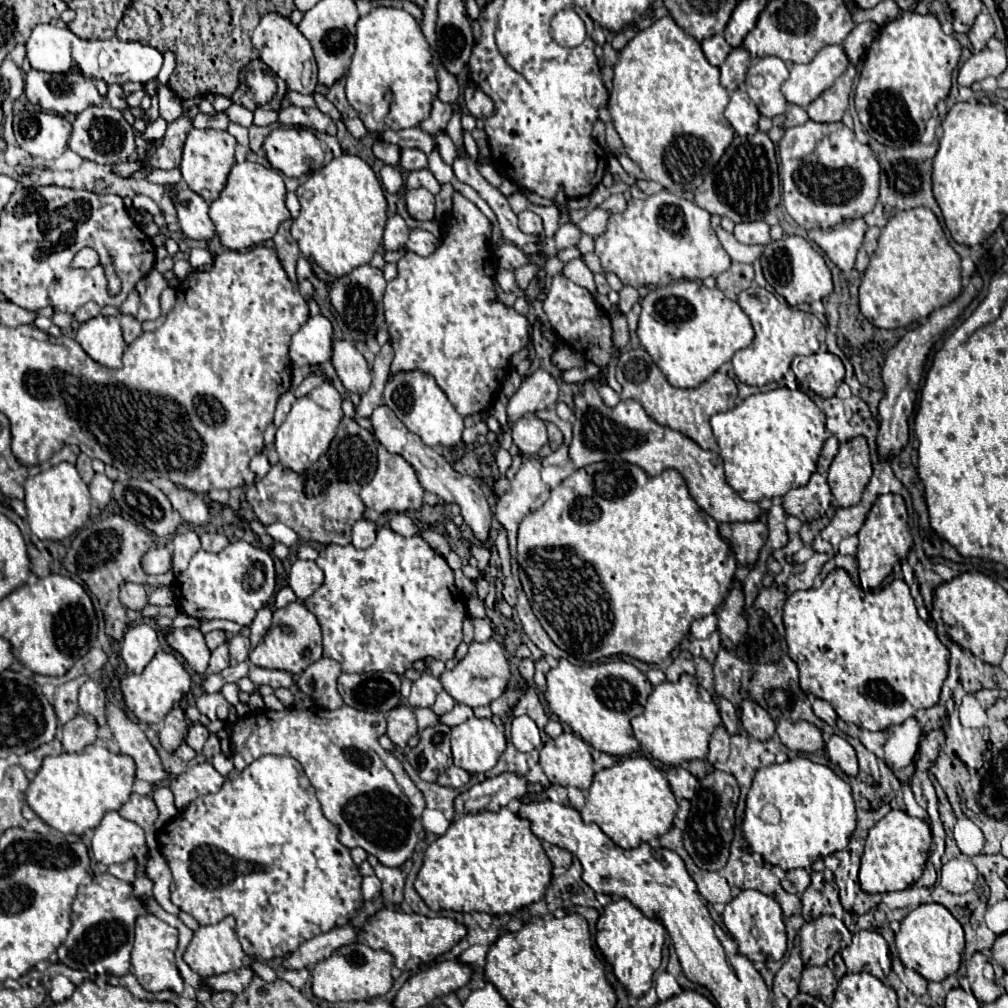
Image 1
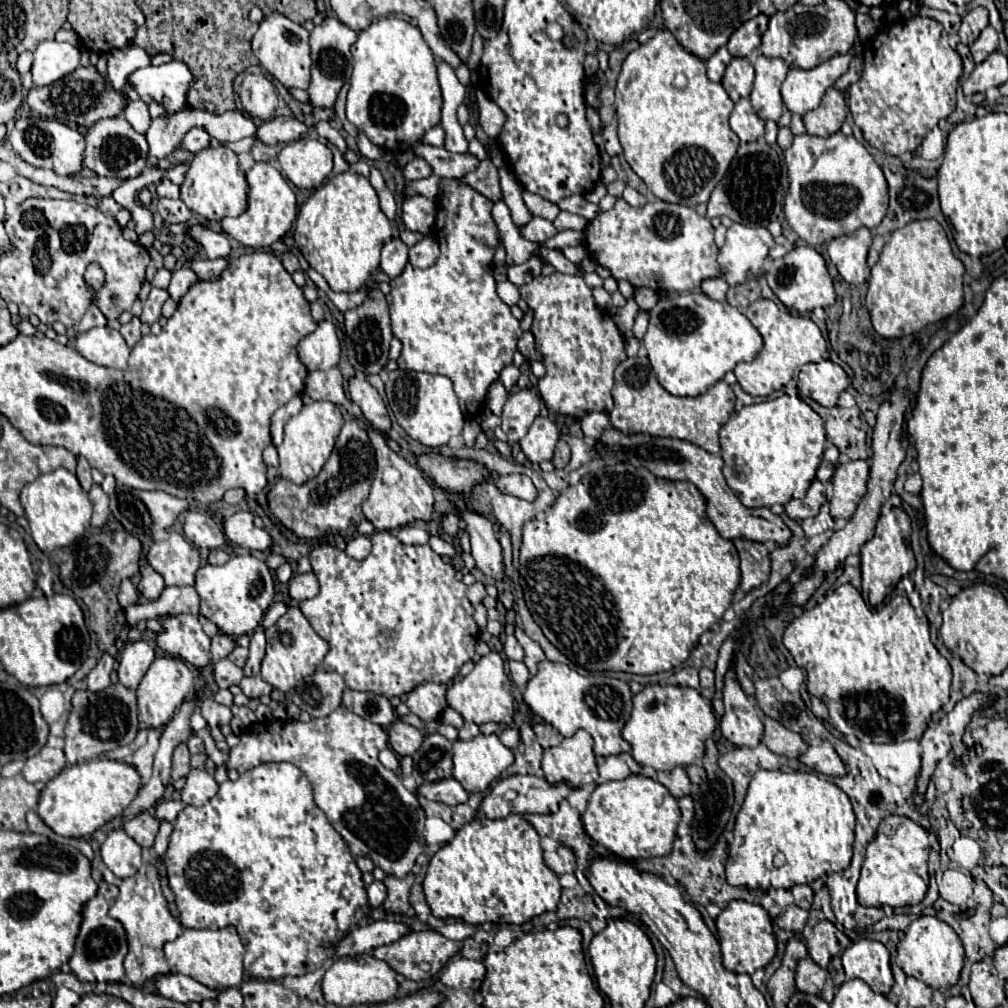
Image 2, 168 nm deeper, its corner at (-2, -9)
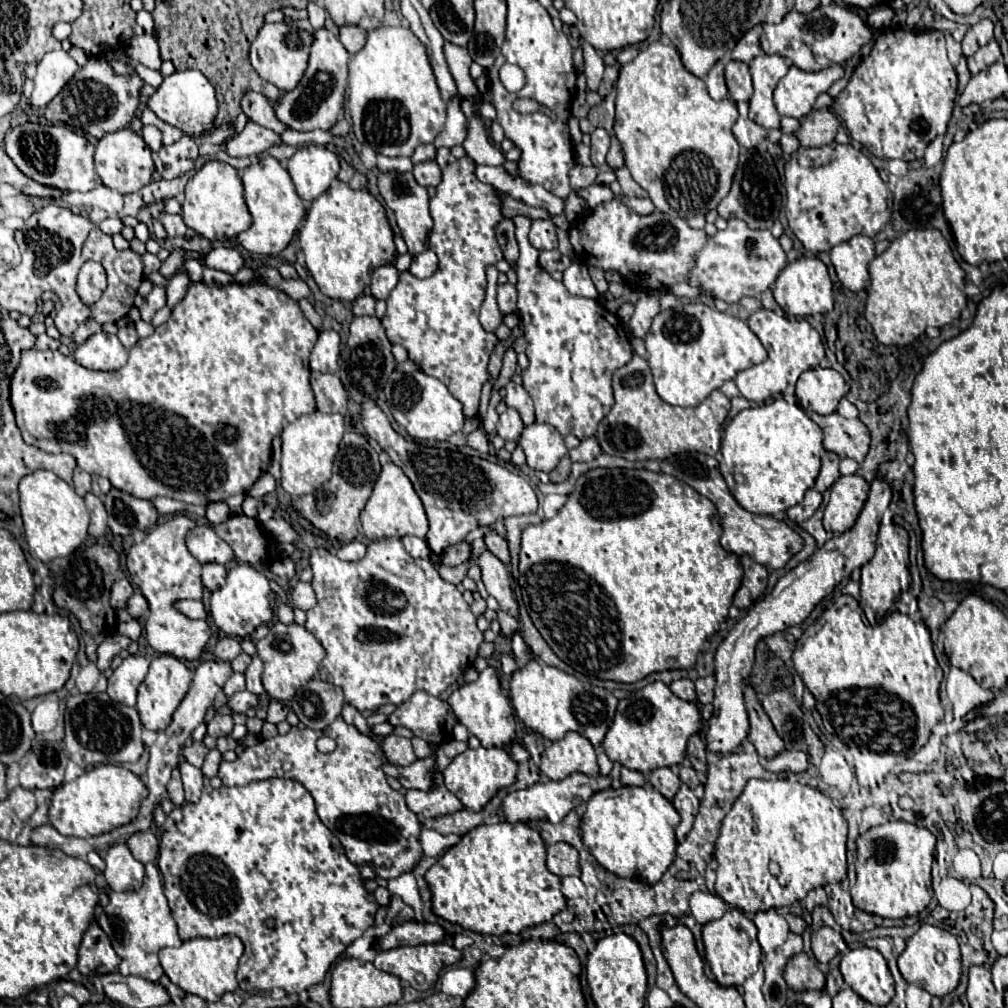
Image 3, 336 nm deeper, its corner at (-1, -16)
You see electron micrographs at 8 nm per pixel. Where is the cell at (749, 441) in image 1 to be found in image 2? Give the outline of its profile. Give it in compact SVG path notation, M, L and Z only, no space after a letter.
M782 395L756 405L742 407L720 429L720 447L724 459L724 477L728 487L736 493L746 507L772 507L776 503L786 505L790 499L802 499L816 479L816 469L826 449L826 433L820 415L806 405L800 397Z

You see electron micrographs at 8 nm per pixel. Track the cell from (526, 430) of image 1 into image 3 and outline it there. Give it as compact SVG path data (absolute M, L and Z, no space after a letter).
M531 424L521 434L521 446L527 456L527 466L533 470L551 472L567 454L563 436L551 424Z

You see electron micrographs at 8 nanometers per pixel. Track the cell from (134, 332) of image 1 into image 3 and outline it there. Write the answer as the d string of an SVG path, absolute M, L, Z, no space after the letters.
M125 326L125 328L119 328L119 332L117 332L117 336L119 336L119 340L121 340L121 344L129 350L137 340L139 340L139 336L137 336L137 332L135 332L135 328L131 328L131 326Z

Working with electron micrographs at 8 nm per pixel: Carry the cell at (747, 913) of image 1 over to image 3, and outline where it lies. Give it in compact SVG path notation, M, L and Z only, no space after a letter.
M727 910L719 920L703 924L701 934L705 946L705 960L721 986L741 986L749 976L757 972L761 962L757 928L741 910Z

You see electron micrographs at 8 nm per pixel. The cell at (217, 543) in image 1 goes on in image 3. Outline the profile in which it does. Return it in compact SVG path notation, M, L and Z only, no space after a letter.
M205 564L201 580L203 580L203 586L209 592L213 592L213 590L217 590L217 588L221 588L225 584L225 576L227 576L225 566L221 566L221 564Z

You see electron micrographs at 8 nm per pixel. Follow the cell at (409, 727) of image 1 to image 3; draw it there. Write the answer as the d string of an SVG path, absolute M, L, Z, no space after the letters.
M395 734L385 736L385 740L381 744L381 750L383 750L385 758L391 764L397 764L397 766L409 766L417 760L409 738L401 738L401 736L395 736Z

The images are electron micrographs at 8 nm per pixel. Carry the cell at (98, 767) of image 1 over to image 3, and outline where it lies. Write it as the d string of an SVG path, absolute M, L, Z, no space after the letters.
M115 764L99 766L87 770L73 782L61 784L55 790L49 808L49 822L63 836L77 836L77 838L99 836L111 832L113 828L129 824L137 816L141 802L147 794L149 792L145 784L131 770Z

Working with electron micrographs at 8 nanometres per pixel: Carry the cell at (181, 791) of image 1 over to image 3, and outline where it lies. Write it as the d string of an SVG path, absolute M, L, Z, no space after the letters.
M183 756L179 758L179 772L185 788L185 802L197 802L203 792L203 774L199 768L191 766Z

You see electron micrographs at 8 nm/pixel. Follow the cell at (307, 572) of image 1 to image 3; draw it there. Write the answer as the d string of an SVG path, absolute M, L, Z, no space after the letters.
M297 582L295 584L295 588L291 590L291 604L295 606L295 608L301 608L301 610L311 610L315 604L317 604L317 600L315 600L315 592L313 592L313 588L311 588L311 584L305 584L305 582Z

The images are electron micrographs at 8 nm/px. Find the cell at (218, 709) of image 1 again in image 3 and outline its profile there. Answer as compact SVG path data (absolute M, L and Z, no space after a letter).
M217 714L209 724L207 724L207 734L213 738L221 738L221 736L229 736L233 730L233 720L231 716L221 716Z

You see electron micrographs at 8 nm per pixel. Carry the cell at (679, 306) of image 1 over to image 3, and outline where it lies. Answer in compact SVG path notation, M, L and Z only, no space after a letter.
M691 302L675 310L661 310L647 336L649 368L653 372L657 394L673 406L697 406L723 382L733 380L737 372L747 370L767 358L767 350L751 328L711 304Z

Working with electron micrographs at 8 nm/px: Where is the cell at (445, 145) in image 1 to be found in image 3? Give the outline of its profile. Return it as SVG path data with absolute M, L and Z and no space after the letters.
M453 96L453 100L449 100L449 104L447 104L445 128L435 138L433 146L435 148L441 148L441 146L451 148L461 145L461 142L465 140L465 126L467 126L467 123L468 120L465 118L465 114L461 112L461 96Z

